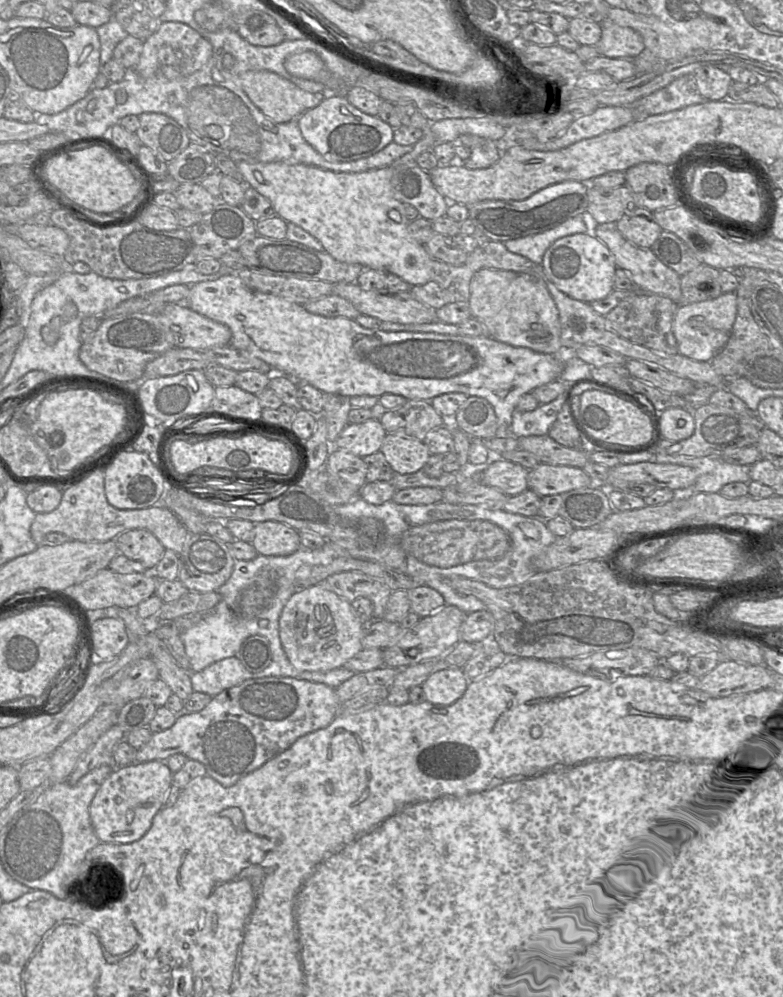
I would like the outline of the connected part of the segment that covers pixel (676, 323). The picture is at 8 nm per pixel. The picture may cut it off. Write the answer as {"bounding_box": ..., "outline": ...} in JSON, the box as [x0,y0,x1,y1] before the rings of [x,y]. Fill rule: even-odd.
{"bounding_box":[672,292,737,361],"outline":[[[734,292],[691,304],[679,304],[672,321],[672,332],[677,341],[678,353],[696,361],[711,361],[725,346],[737,314],[737,297]]]}

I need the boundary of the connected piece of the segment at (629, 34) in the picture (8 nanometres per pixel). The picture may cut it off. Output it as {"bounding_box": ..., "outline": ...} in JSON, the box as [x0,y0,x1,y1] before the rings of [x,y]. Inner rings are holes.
{"bounding_box":[595,20,645,58],"outline":[[[610,20],[602,25],[602,35],[595,45],[600,55],[609,58],[635,58],[645,48],[641,35],[629,27],[621,27]]]}

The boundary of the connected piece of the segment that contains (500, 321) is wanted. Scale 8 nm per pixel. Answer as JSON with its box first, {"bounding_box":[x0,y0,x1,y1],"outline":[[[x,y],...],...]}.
{"bounding_box":[470,268,562,355],"outline":[[[482,268],[470,281],[471,317],[486,325],[493,339],[535,352],[562,355],[559,312],[544,281],[537,275]]]}

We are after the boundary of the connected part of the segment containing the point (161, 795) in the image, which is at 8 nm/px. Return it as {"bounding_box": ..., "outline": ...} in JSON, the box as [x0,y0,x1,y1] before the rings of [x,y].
{"bounding_box":[89,760,172,843],"outline":[[[161,760],[133,762],[115,768],[96,792],[89,814],[93,829],[102,843],[131,843],[141,839],[150,829],[157,814],[165,808],[165,797],[172,784],[172,771]]]}

